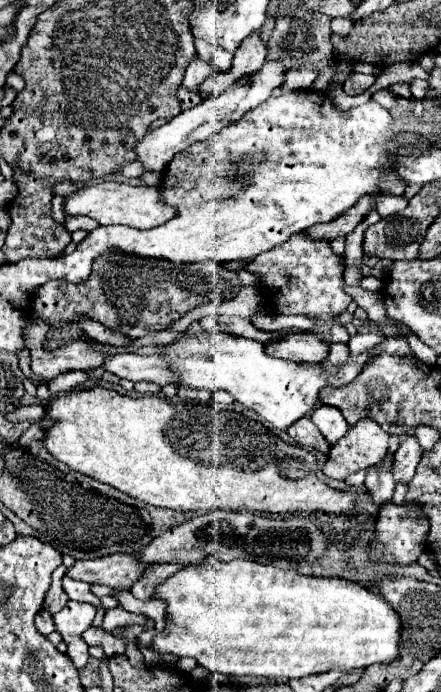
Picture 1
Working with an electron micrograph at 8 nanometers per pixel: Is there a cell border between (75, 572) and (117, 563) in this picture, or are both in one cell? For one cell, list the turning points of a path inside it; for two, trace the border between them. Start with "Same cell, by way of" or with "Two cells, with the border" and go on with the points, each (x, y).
Same cell, by way of (90, 576)

